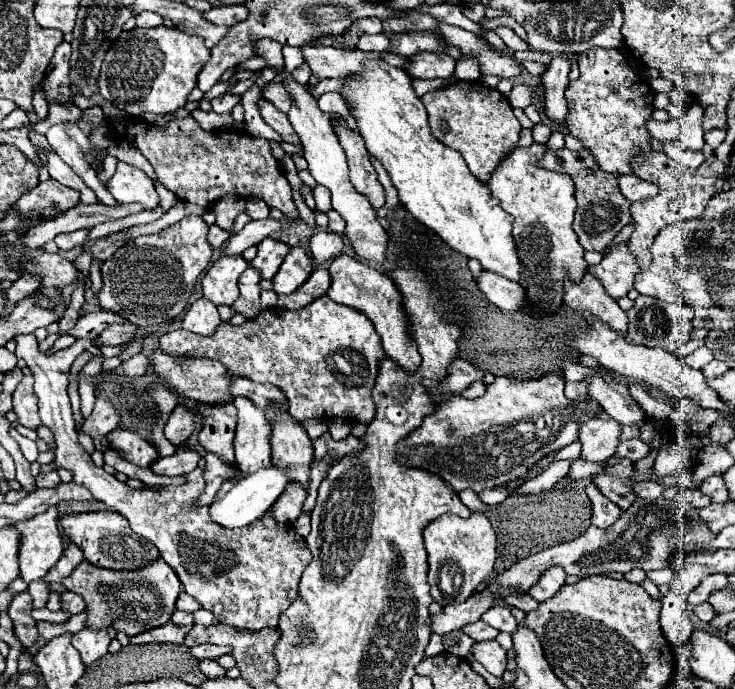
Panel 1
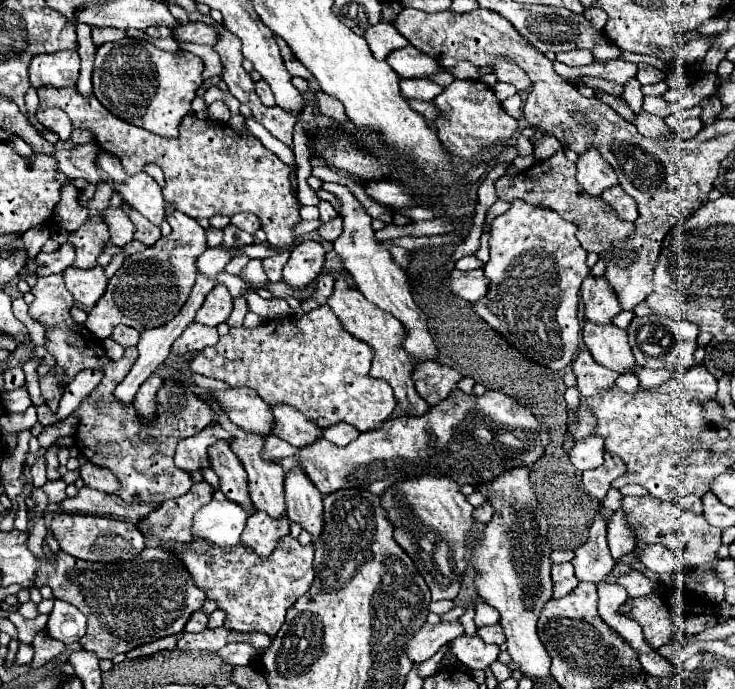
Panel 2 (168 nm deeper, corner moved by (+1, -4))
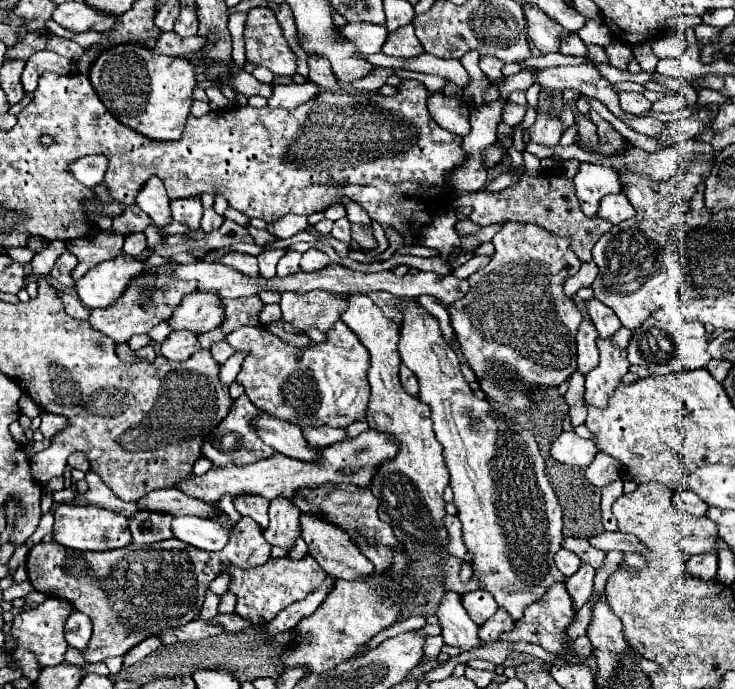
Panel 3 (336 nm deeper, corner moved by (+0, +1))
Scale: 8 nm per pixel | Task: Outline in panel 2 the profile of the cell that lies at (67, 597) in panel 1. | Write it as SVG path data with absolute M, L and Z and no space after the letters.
M54 600L54 610L48 618L46 628L52 638L64 644L74 644L86 634L86 616L76 606L62 600Z

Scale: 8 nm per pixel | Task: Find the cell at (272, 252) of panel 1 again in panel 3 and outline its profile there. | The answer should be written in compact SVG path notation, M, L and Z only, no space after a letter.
M287 251L279 263L277 263L277 275L279 277L285 277L285 275L291 275L291 273L297 273L301 271L299 269L299 261L301 261L301 253L297 251Z

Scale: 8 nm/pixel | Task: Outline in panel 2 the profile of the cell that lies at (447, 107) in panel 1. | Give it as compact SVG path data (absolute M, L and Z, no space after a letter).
M454 80L440 96L434 98L442 116L436 120L440 142L456 156L472 158L494 142L506 142L518 130L518 122L508 116L492 88L480 80Z

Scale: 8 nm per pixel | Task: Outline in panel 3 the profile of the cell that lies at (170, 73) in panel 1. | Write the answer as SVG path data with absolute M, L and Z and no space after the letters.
M121 43L105 49L95 59L89 81L115 119L151 139L175 141L185 129L193 103L193 89L197 85L195 69L197 65L185 57L157 55L145 45Z

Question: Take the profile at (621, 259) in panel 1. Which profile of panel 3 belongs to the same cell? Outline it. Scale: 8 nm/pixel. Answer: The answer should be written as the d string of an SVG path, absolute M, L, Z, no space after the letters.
M597 299L585 301L585 311L587 311L587 315L591 317L595 329L599 331L599 337L611 337L611 335L621 327L621 323L619 323L619 319L615 317L613 309L609 309L607 305L603 305L603 303L597 301Z

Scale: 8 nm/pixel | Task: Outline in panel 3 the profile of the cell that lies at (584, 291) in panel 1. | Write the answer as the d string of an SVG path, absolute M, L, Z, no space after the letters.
M597 337L599 365L585 375L585 403L595 407L607 405L607 397L621 385L621 377L629 371L627 351L617 347L611 339Z

